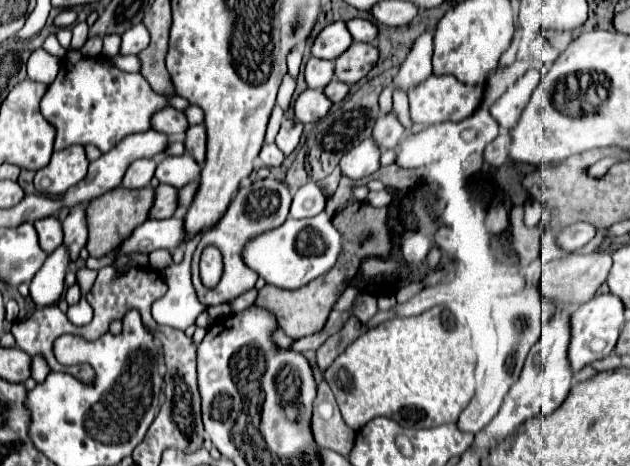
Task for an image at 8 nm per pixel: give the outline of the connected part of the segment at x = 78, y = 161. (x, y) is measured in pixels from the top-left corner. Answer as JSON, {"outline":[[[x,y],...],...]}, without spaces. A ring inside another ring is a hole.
{"outline":[[[69,146],[61,152],[55,152],[51,162],[35,174],[35,188],[41,194],[61,196],[85,178],[87,166],[89,160],[83,146]]]}

